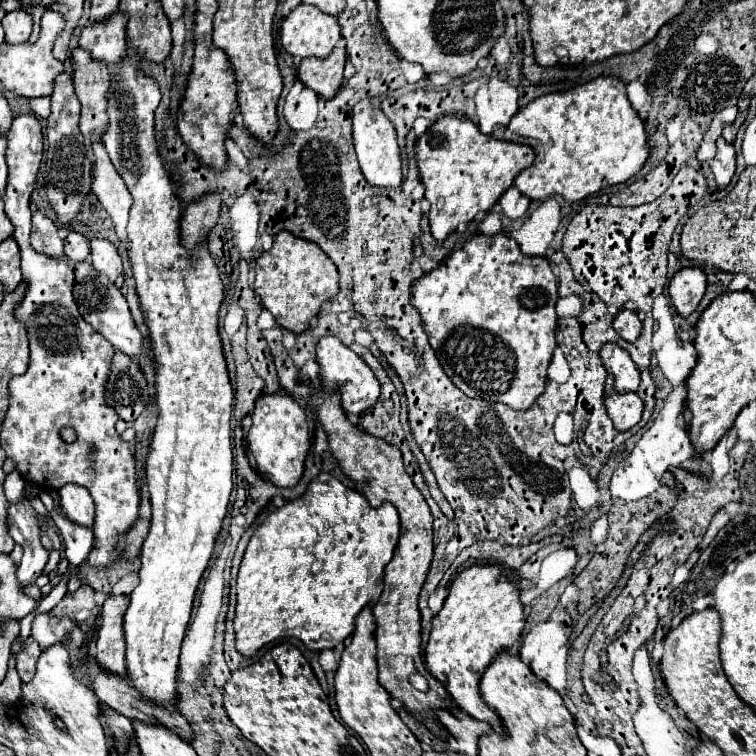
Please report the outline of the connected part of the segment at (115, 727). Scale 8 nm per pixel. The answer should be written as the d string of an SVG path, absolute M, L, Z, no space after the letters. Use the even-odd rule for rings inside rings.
M101 705L101 719L99 721L101 721L101 727L103 727L105 735L109 737L111 745L117 749L117 753L125 753L129 743L133 741L131 721L107 705Z

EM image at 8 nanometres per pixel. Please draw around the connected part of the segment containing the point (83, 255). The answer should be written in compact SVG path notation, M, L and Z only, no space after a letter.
M69 231L69 235L65 237L65 255L71 263L79 263L85 261L89 257L91 249L89 249L89 239L81 233Z

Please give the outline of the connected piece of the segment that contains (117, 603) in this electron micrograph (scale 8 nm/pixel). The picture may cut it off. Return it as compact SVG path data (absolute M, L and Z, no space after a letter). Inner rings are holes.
M107 595L101 605L101 627L97 635L97 663L125 677L125 643L121 633L121 617L127 609L129 595Z

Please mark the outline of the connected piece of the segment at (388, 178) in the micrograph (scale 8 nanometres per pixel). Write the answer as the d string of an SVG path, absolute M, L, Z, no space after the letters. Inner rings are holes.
M369 99L359 101L353 109L353 143L357 151L357 159L361 171L369 185L395 189L401 185L403 171L401 171L401 151L397 143L397 133L393 123L383 115L381 109L375 109Z

